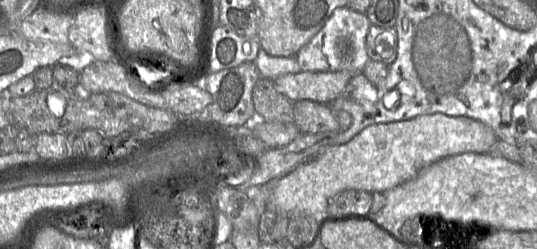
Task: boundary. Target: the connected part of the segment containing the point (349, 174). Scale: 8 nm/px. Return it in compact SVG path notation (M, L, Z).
M436 113L366 127L349 142L332 146L321 156L307 159L274 181L271 200L281 211L299 211L316 219L318 232L332 219L327 216L329 199L345 189L385 192L414 178L427 166L464 153L489 153L498 141L486 124L469 117Z

